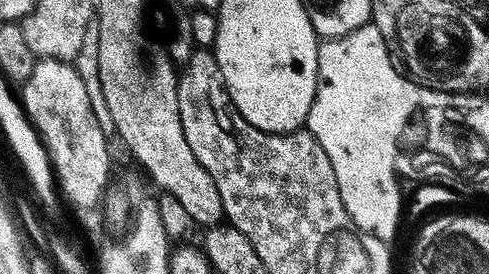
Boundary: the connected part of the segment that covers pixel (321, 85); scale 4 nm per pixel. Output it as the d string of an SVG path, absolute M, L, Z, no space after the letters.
M369 23L358 27L354 31L350 31L344 37L334 37L331 39L324 39L319 42L320 50L318 51L318 76L316 76L316 98L308 112L308 119L306 122L307 132L312 133L318 139L318 143L322 143L322 151L326 151L326 155L330 155L330 167L334 167L334 179L338 179L338 191L342 191L342 203L346 203L346 211L350 215L350 219L354 219L356 228L361 233L369 233L378 239L382 239L386 243L392 243L395 239L396 233L400 229L398 223L398 215L402 211L400 208L400 193L396 190L396 183L392 175L393 155L396 154L396 137L400 133L402 122L404 122L404 113L406 107L410 107L416 101L418 96L418 84L415 80L411 81L408 77L403 77L402 74L396 70L396 65L392 62L390 46L384 40L382 31L375 23Z

